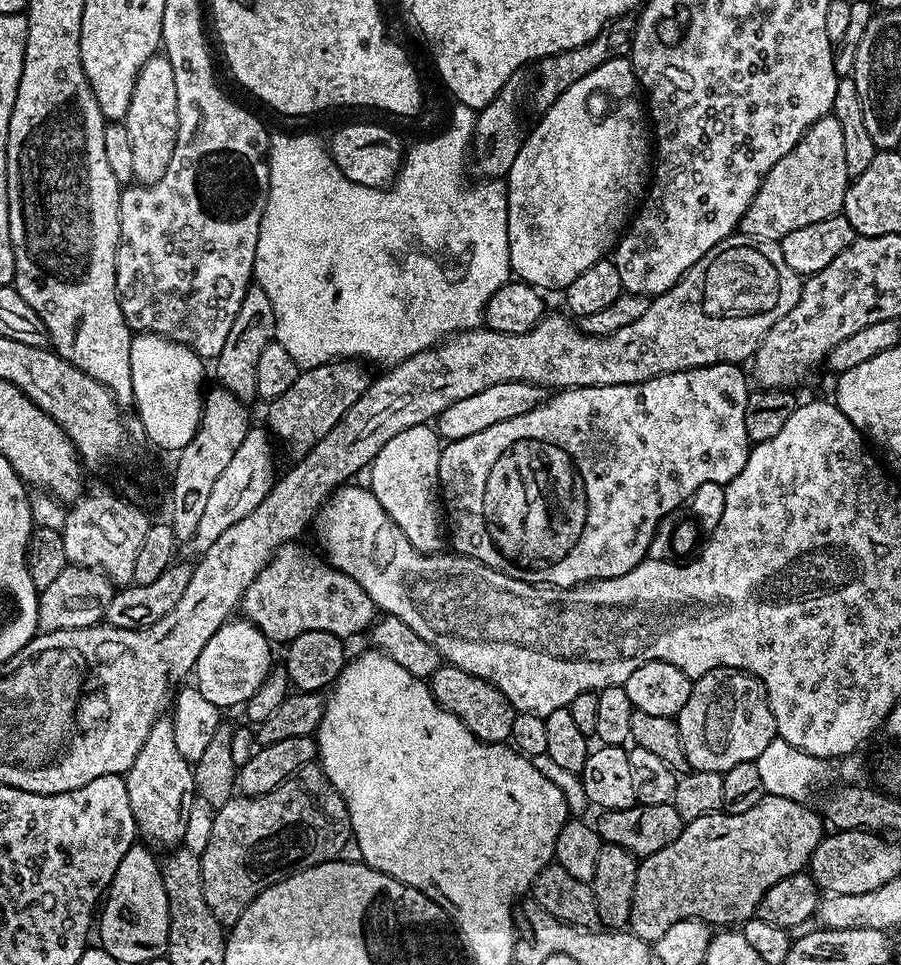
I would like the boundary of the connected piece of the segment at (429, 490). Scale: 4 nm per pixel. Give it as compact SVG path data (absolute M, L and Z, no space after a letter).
M431 423L410 426L402 434L394 434L372 460L370 490L382 502L382 510L410 538L419 552L436 554L441 551L442 493L440 490L440 450L442 437Z

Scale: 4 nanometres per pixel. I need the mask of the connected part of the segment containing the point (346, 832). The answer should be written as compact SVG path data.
M313 762L302 766L293 776L286 778L286 782L282 782L282 786L270 790L270 794L262 794L261 796L233 795L232 800L226 802L226 806L215 809L214 830L210 830L210 843L206 845L204 852L199 853L200 865L202 866L202 894L206 894L206 906L210 906L210 914L214 914L214 918L218 918L221 926L236 924L238 918L242 918L246 906L250 906L250 902L254 902L254 898L258 898L258 894L262 894L262 890L274 886L278 881L286 879L287 876L293 876L295 872L300 872L303 868L318 866L327 860L337 859L343 853L340 851L347 844L349 847L352 839L352 823L350 822L350 814L348 813L346 802L342 798L342 794L338 794L338 790L334 790L330 778L326 778L326 774L320 769L319 763Z

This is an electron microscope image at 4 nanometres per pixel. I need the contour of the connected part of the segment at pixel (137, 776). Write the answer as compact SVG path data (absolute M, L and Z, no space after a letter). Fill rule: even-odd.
M161 715L160 719L154 722L154 726L150 726L150 734L146 734L146 742L142 742L138 758L134 758L134 766L130 766L124 776L137 833L153 849L172 850L183 845L186 821L190 819L190 810L196 796L192 769L190 761L178 754L171 715Z

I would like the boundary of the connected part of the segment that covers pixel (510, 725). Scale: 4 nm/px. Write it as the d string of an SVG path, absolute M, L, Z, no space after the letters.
M444 662L430 677L430 687L439 704L446 710L450 710L450 714L457 716L466 726L466 730L470 730L470 734L485 740L488 744L511 741L517 711L490 682Z

